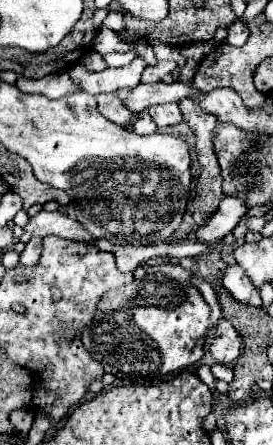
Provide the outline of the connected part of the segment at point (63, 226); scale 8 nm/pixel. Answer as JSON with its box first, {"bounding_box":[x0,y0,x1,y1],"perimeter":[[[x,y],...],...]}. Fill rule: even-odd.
{"bounding_box":[20,209,94,243],"perimeter":[[[44,209],[38,215],[30,217],[20,241],[28,243],[32,237],[48,237],[48,235],[82,241],[82,243],[94,241],[92,235],[84,227],[80,227],[76,219],[70,219],[68,215],[62,215],[60,211],[44,211]]]}

